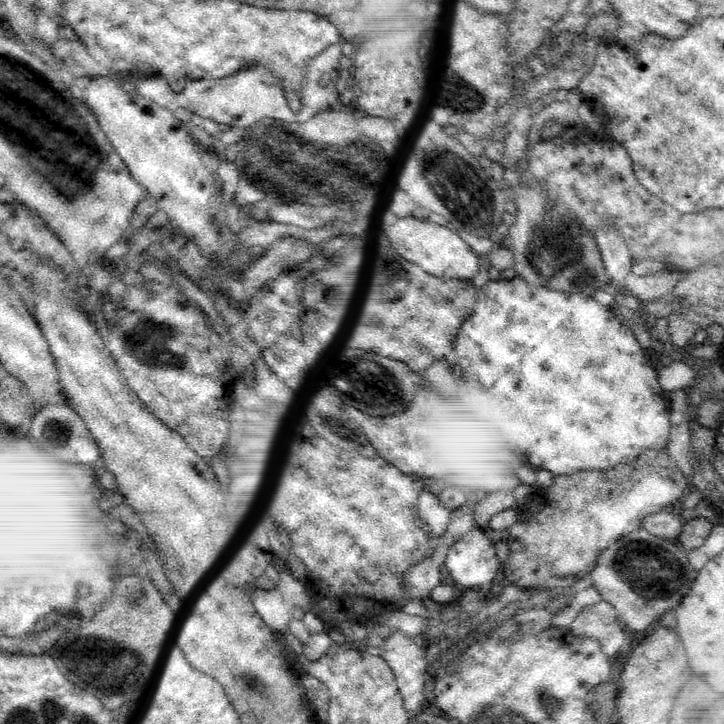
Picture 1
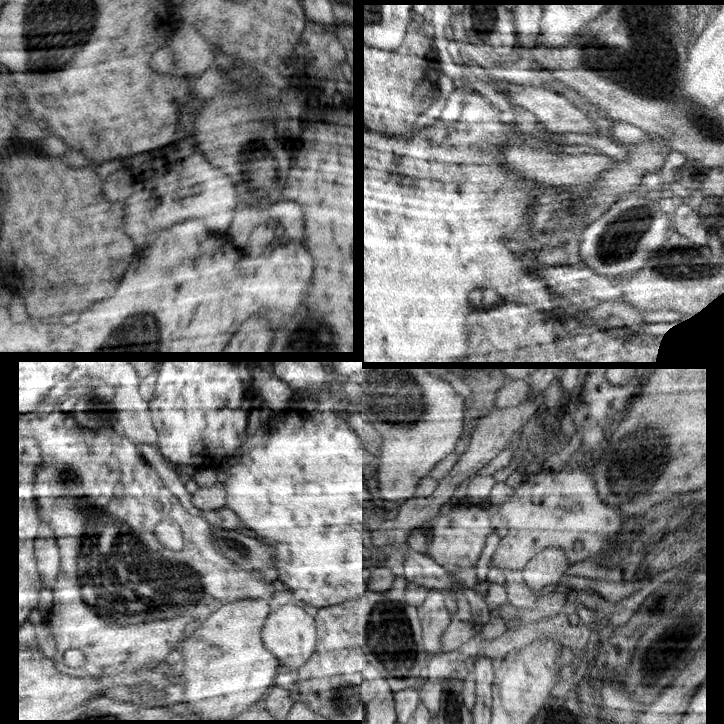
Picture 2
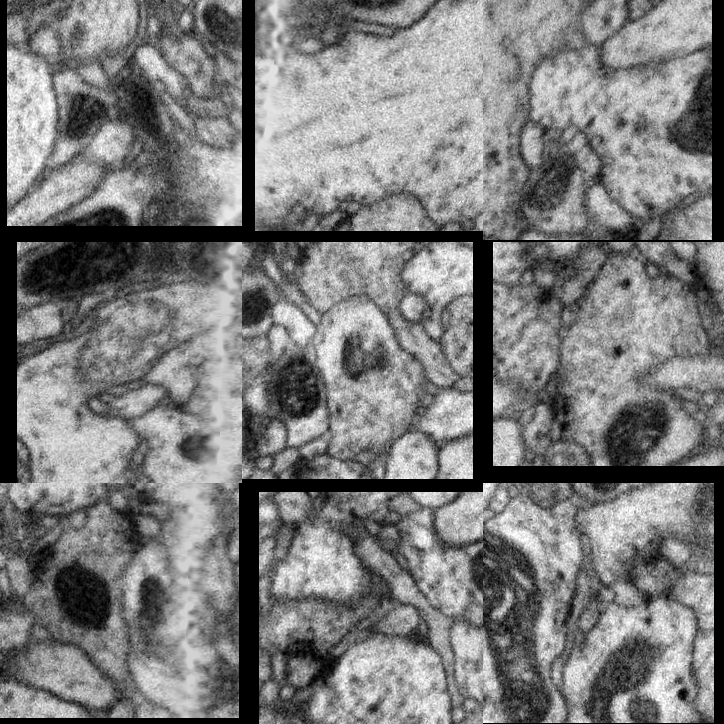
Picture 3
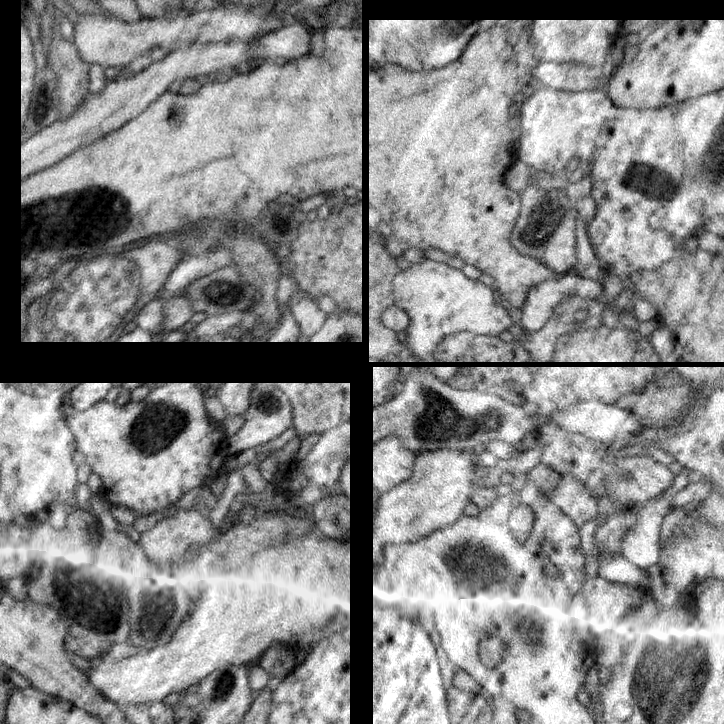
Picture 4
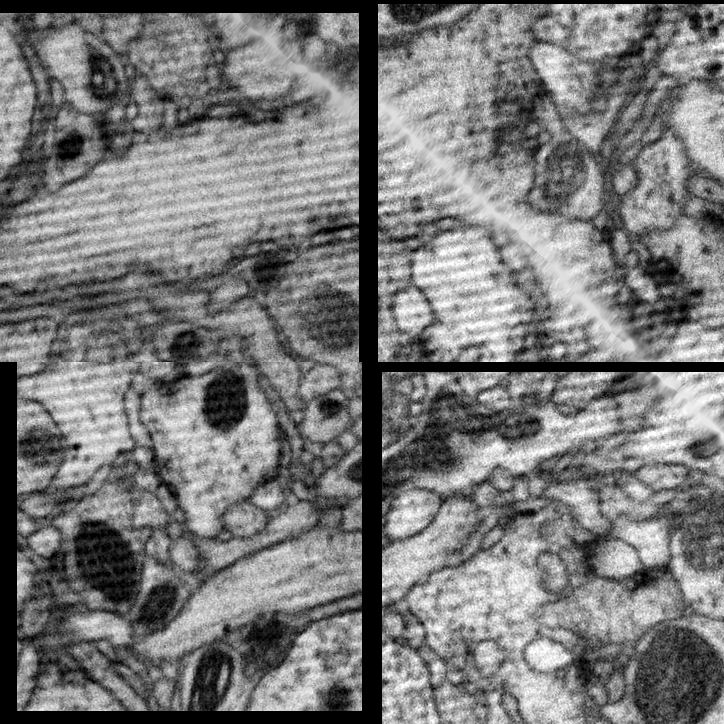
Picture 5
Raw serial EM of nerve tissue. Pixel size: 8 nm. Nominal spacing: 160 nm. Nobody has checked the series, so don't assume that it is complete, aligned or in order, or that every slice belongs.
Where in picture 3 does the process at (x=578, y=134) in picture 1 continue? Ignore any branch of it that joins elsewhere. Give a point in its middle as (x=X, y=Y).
(x=515, y=579)

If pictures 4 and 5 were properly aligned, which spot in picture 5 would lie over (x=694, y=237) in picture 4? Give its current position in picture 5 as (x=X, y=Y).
(x=718, y=210)

